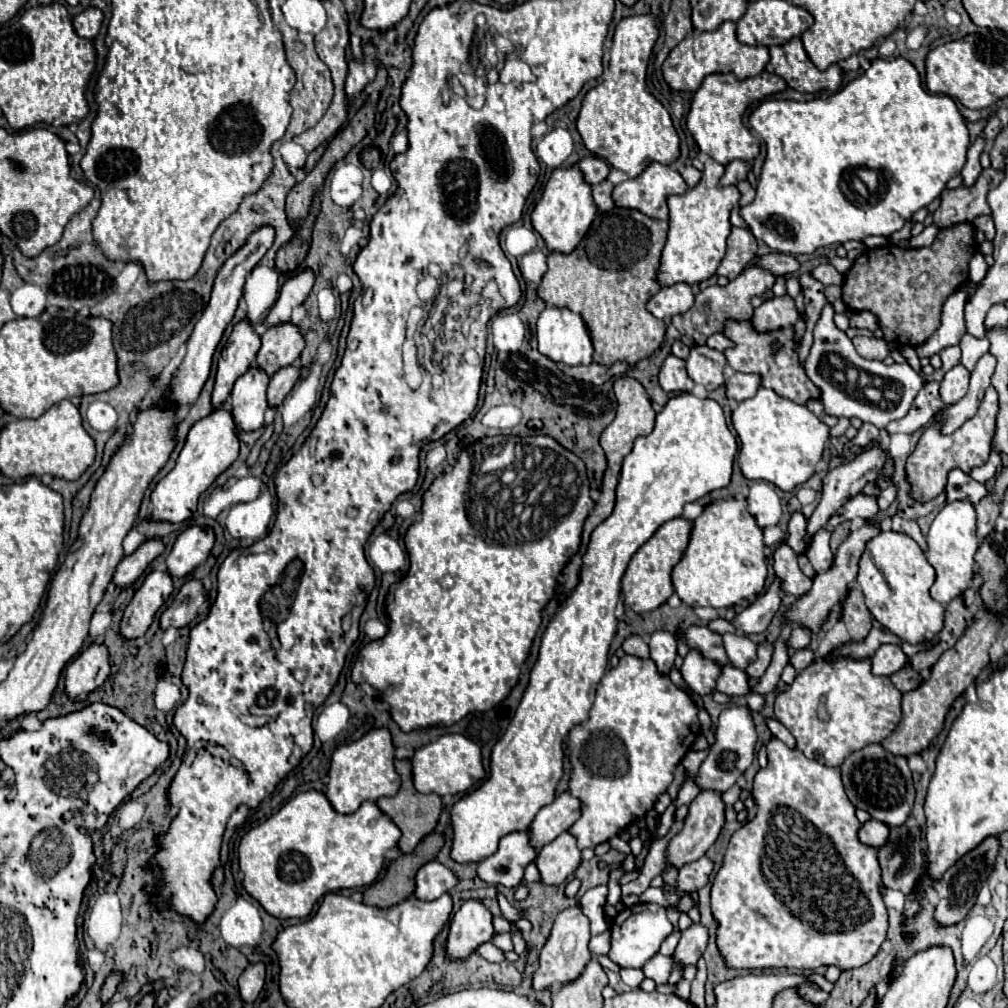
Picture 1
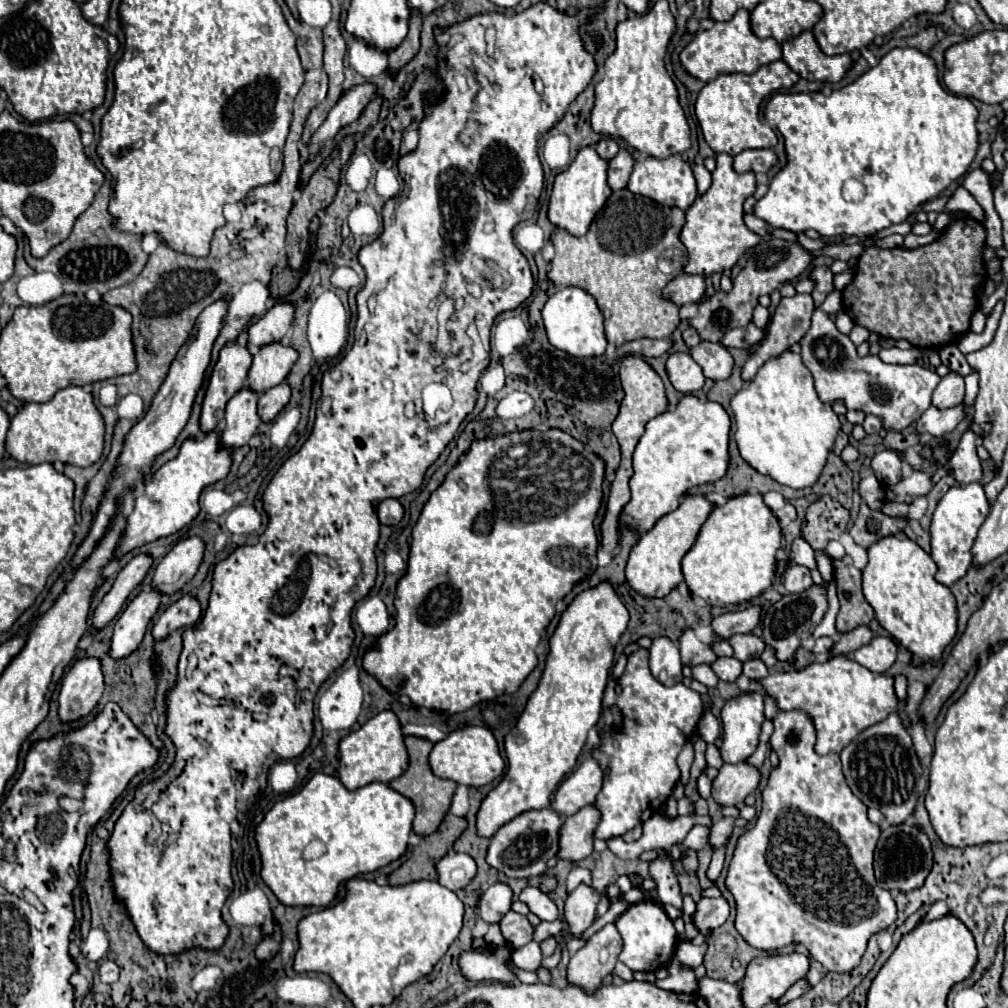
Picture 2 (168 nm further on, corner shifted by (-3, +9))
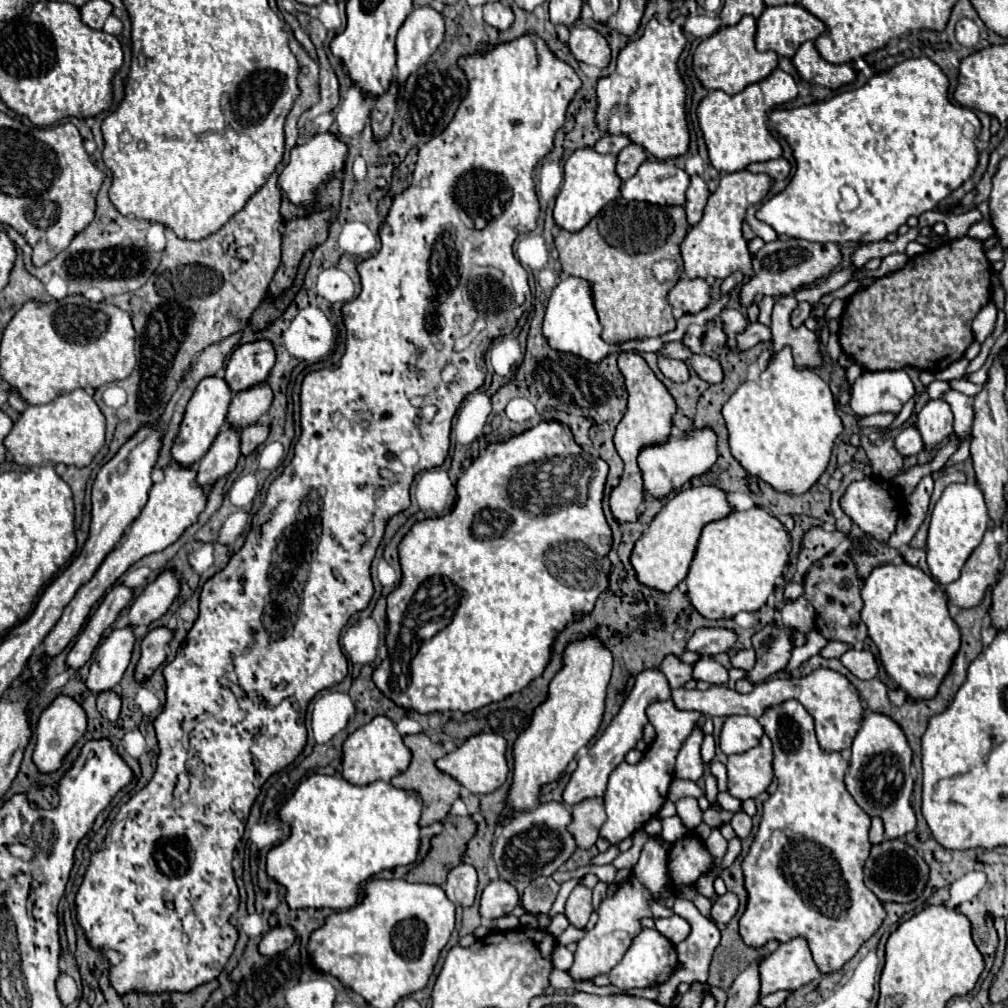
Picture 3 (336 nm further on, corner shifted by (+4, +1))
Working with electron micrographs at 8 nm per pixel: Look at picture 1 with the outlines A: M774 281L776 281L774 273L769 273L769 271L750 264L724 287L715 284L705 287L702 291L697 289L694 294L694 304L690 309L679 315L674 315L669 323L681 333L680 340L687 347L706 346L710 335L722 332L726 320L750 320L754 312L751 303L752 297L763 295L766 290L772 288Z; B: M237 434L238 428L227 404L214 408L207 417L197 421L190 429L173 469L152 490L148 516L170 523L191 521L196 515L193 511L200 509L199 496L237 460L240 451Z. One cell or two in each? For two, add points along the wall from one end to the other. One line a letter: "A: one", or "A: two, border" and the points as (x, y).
A: one
B: one

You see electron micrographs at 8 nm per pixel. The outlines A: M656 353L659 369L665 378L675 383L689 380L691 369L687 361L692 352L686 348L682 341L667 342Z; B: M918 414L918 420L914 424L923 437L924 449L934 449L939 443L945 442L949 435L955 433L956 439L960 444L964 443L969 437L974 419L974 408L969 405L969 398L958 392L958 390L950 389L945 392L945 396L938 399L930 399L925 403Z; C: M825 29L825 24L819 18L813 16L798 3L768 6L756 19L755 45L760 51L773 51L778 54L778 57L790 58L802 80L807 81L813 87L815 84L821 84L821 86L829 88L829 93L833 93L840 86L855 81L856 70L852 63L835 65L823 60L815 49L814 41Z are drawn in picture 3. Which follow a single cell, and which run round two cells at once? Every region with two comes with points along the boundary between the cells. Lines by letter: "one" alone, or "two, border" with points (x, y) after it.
A: two, border (658, 356), (683, 359), (686, 362)
B: two, border (943, 399), (951, 406), (954, 432)
C: two, border (813, 41), (806, 40), (796, 50), (792, 59)

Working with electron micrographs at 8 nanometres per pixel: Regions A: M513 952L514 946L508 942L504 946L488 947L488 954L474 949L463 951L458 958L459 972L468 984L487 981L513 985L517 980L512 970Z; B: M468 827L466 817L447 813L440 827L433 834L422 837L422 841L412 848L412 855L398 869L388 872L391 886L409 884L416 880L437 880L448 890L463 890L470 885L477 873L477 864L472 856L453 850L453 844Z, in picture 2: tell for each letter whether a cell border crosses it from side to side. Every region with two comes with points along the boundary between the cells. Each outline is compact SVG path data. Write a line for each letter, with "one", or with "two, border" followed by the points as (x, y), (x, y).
A: one
B: two, border (452, 849), (435, 865), (437, 879)

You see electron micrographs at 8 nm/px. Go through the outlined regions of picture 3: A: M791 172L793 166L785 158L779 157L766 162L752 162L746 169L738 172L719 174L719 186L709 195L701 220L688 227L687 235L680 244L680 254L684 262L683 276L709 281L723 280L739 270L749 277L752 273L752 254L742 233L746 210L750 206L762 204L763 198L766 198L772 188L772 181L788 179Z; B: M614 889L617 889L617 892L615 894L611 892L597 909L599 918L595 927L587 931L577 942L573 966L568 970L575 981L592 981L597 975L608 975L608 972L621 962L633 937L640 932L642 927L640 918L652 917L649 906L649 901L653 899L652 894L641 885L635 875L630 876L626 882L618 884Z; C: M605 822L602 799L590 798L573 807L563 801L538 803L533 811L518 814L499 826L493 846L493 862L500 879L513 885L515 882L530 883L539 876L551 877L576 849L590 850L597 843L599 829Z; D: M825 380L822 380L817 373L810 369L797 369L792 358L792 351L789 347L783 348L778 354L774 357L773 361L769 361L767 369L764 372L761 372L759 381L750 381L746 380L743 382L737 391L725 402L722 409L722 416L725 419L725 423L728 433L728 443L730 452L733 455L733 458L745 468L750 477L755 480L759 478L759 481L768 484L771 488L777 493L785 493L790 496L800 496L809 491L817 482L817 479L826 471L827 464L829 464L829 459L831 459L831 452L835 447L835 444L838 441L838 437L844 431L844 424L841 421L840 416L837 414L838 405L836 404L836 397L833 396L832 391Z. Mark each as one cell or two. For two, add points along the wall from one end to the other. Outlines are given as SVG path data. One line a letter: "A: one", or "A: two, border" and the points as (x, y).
A: two, border (746, 169), (765, 173), (772, 180)
B: one
C: two, border (572, 807), (570, 810), (571, 818), (566, 829), (573, 838), (577, 848)
D: one

